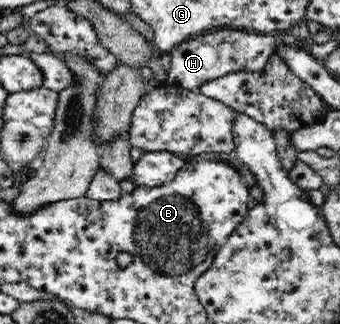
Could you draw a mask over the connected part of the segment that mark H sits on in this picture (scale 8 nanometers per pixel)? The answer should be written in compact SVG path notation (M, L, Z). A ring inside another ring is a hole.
M218 28L192 40L176 45L169 53L171 67L166 71L167 81L179 88L197 91L208 81L226 76L232 72L256 72L266 67L268 58L275 53L274 36L244 32L234 28Z

